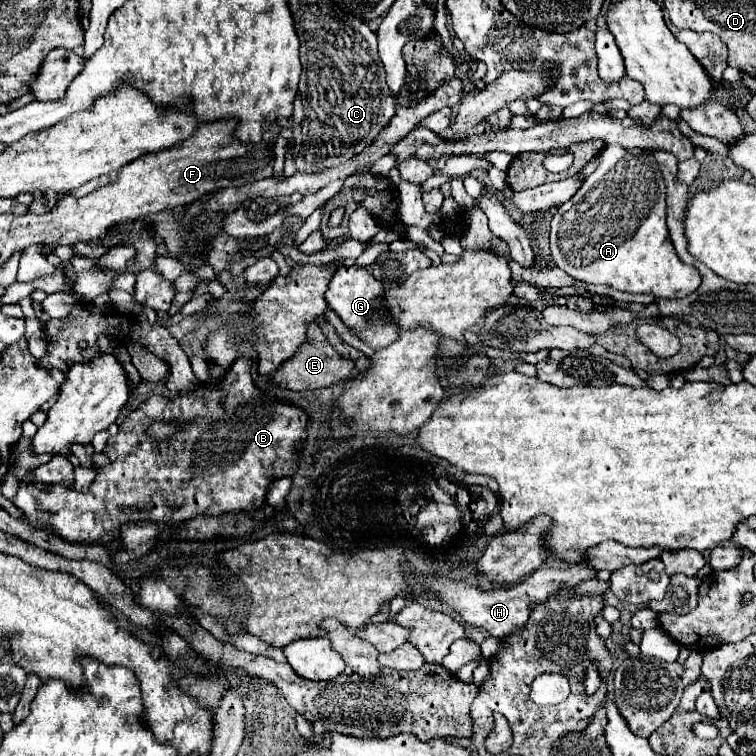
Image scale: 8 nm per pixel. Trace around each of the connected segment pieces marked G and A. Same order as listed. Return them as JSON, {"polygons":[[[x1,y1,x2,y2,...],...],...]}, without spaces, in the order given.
{"polygons":[[[340,266,328,286,326,300,334,308,334,312,340,316,340,320,348,326,354,328,356,336,364,340,370,348,380,350,398,340,398,326,390,320,388,312,384,310,384,300,382,300,382,284,366,270,358,266]],[[604,146,598,168,584,180,582,188,566,204,558,206,556,214,550,220,550,226,552,226,552,230,550,230,550,254,556,262,556,266,562,268,566,274,570,274,576,280,584,280,584,282,592,282,592,284,604,284,604,286,612,286,616,290,632,292,632,294,654,294,656,298,666,298,666,300,684,298,684,296,696,292,700,282,702,282,698,270,690,264,684,264,678,258,678,254,676,254,676,250,670,242,670,234,668,234,668,228,666,228,666,186,664,186,664,178,662,178,662,172,660,172,654,156,650,152,642,152,640,148,636,150,636,148,622,148,622,146]]]}

